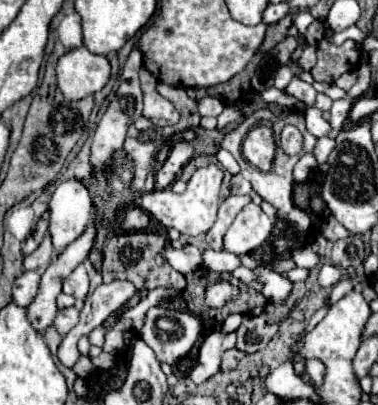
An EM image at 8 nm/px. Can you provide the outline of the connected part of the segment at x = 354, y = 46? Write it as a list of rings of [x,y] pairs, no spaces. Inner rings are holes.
[[[326,37],[318,43],[318,63],[310,71],[314,81],[334,83],[342,73],[356,71],[362,59],[362,47],[356,41],[344,41],[342,45],[332,45]]]

